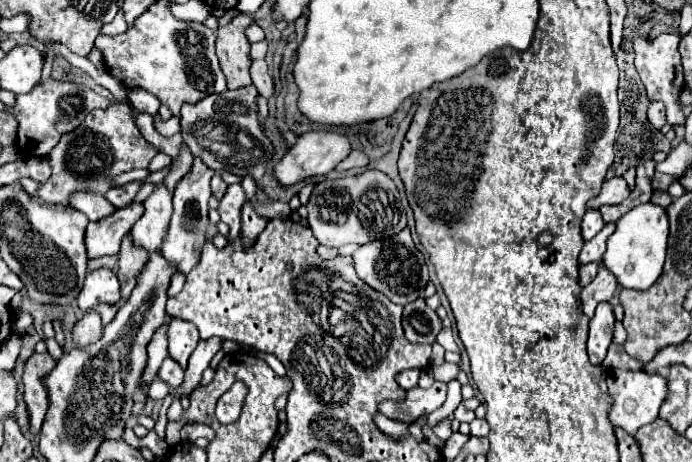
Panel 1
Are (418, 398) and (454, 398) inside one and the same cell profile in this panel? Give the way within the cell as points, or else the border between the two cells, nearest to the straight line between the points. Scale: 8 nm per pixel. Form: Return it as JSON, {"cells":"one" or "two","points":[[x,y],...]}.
{"cells":"two","points":[[428,414],[442,407],[442,405],[444,404],[444,402],[447,399],[448,384]]}

